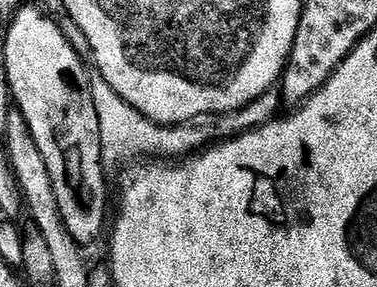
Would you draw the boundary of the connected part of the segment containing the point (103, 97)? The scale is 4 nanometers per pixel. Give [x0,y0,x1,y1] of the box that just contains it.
[88,68,285,167]

